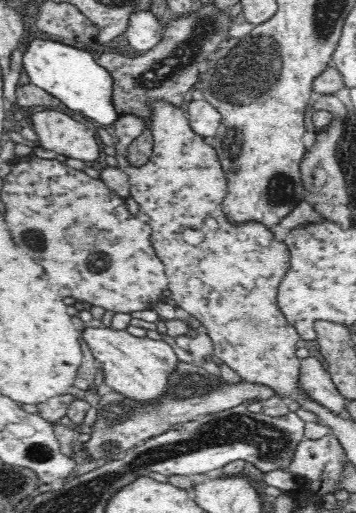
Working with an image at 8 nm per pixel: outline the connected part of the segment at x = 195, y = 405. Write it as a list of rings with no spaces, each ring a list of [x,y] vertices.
[[[181,361],[178,369],[169,377],[167,390],[168,393],[157,404],[144,404],[104,389],[96,406],[97,414],[91,432],[78,445],[80,451],[86,453],[90,461],[103,459],[104,463],[111,462],[147,439],[162,435],[174,423],[191,422],[196,416],[226,411],[249,400],[262,403],[272,397],[280,397],[267,385],[250,383],[243,378],[238,383],[228,383],[217,372],[209,374],[203,367]]]

